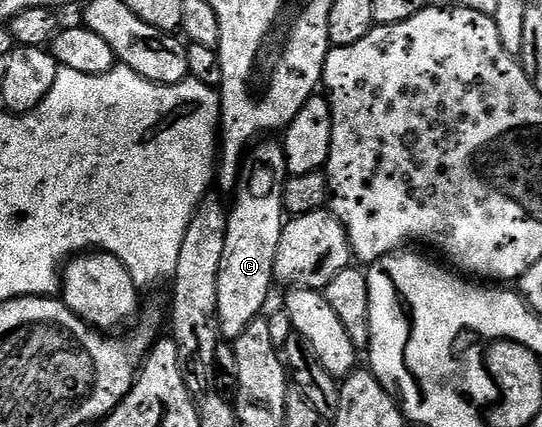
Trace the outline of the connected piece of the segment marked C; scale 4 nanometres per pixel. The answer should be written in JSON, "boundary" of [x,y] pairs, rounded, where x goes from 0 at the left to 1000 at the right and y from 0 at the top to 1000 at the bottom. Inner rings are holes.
{"boundary":[[[483,326],[452,361],[439,410],[439,436],[428,445],[432,482],[423,482],[421,550],[413,560],[413,607],[406,607],[406,644],[399,663],[399,728],[402,775],[419,801],[430,803],[474,742],[485,740],[483,721],[498,696],[498,674],[507,674],[506,618],[509,578],[517,578],[517,550],[524,525],[520,459],[530,419],[528,356],[506,326]]]}

